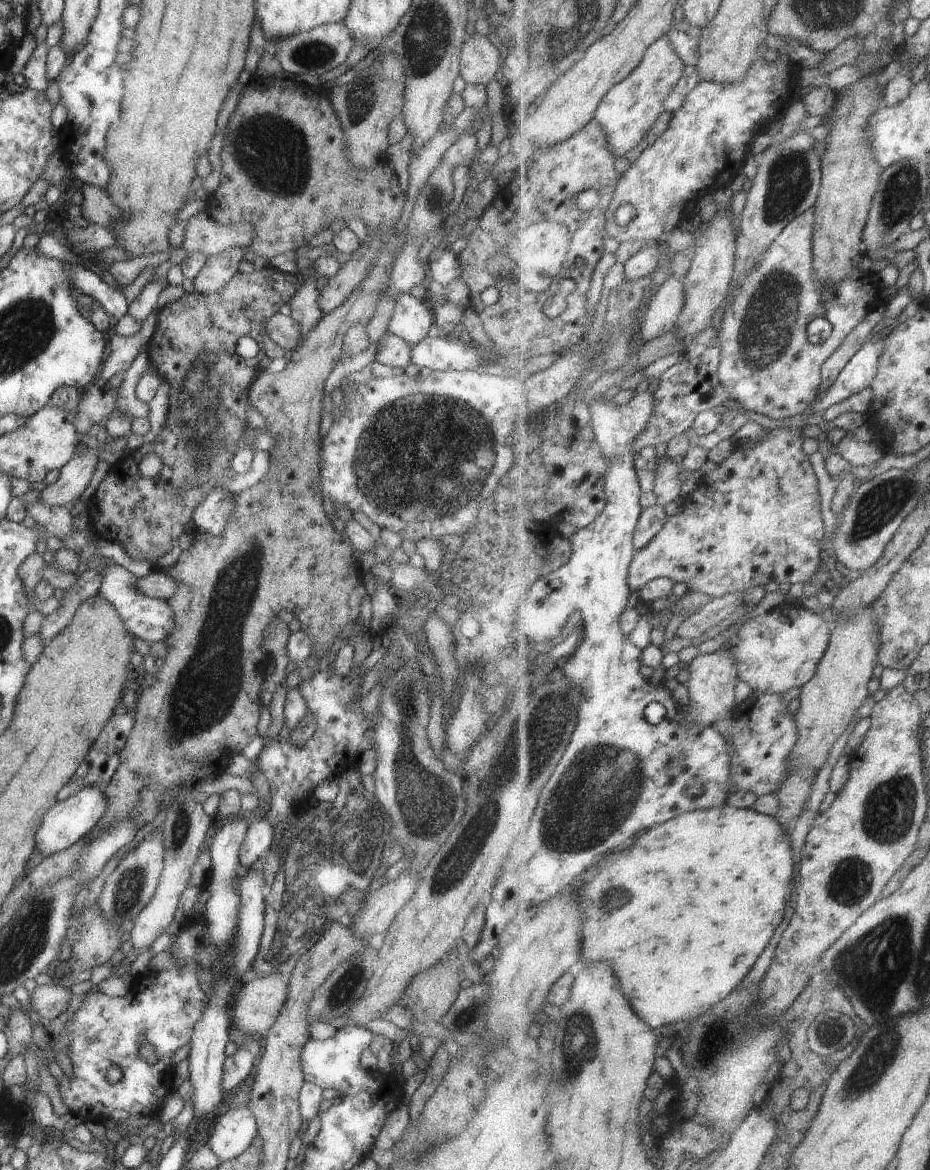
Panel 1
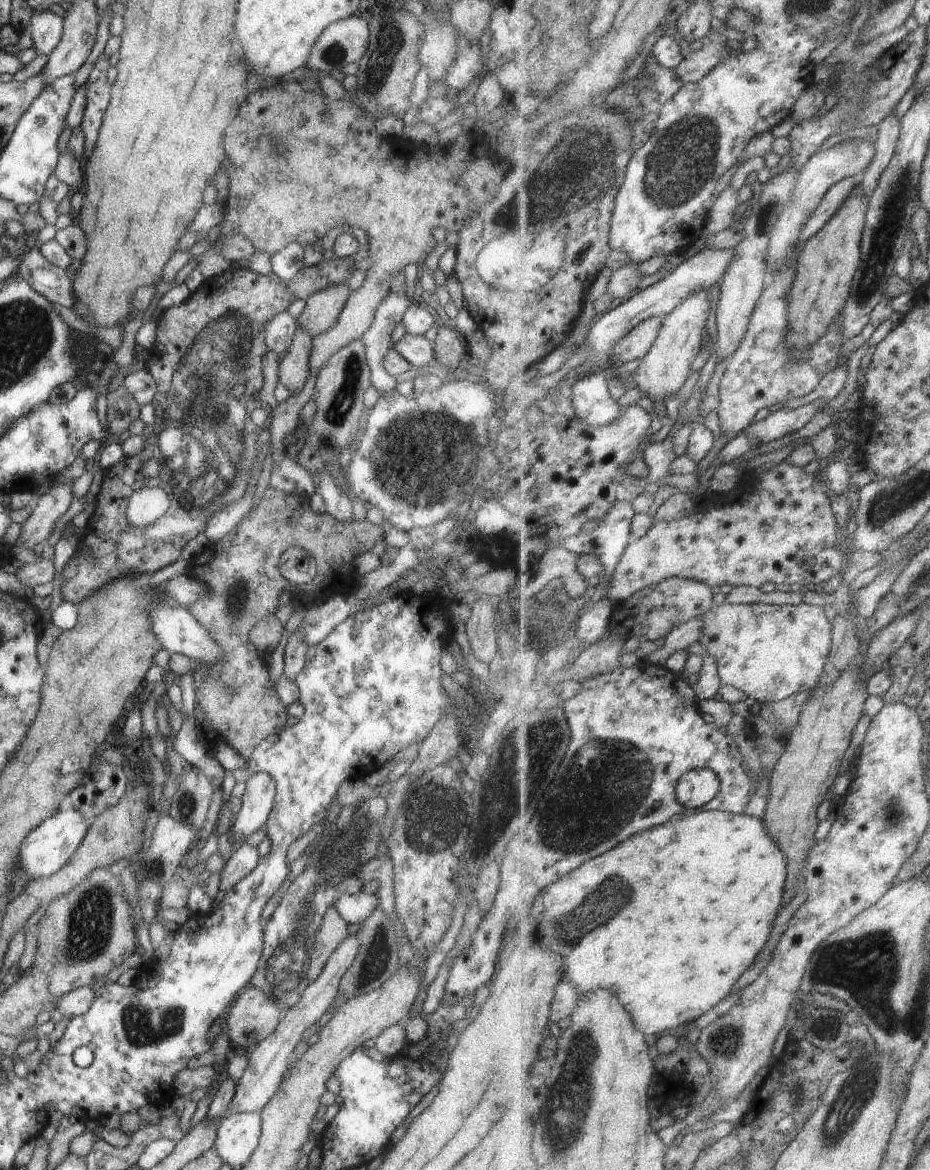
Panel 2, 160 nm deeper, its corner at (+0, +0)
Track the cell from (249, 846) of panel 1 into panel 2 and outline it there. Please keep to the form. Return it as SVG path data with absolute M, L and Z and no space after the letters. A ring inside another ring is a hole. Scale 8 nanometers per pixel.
M243 842L235 852L229 855L223 868L221 868L218 890L228 891L231 889L236 882L239 882L255 868L260 857L255 848Z

